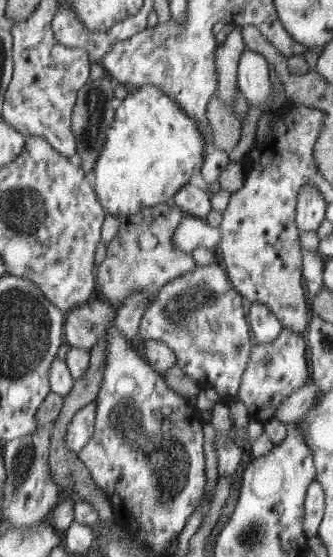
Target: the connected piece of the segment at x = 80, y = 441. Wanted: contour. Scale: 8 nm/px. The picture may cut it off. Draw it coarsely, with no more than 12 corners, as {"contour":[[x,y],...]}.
{"contour":[[97,405],[78,410],[69,424],[69,451],[78,454],[91,439]]}

